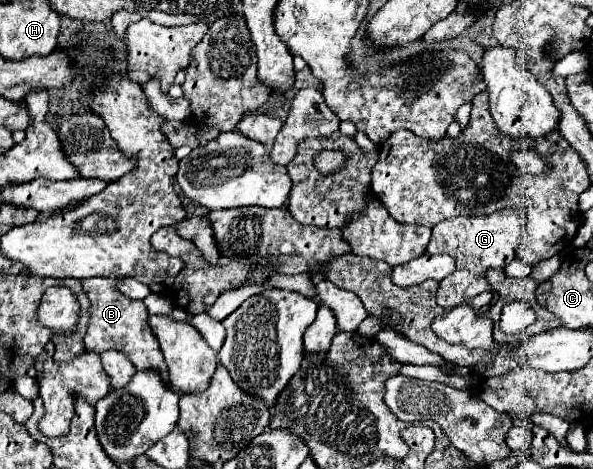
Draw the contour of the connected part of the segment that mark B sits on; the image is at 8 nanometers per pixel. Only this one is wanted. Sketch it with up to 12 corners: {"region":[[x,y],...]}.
{"region":[[123,278],[81,280],[91,300],[85,346],[121,350],[137,370],[167,366],[143,300]]}

